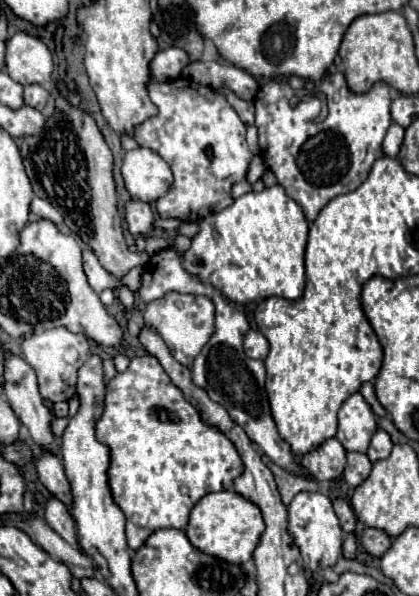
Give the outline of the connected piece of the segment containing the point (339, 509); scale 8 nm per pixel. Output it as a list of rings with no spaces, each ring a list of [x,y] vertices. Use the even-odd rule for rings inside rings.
[[[335,499],[335,501],[333,501],[333,509],[335,509],[337,517],[339,517],[341,529],[343,529],[345,533],[351,533],[351,531],[355,529],[355,523],[357,523],[351,505],[349,505],[347,501],[343,501],[343,499]]]

